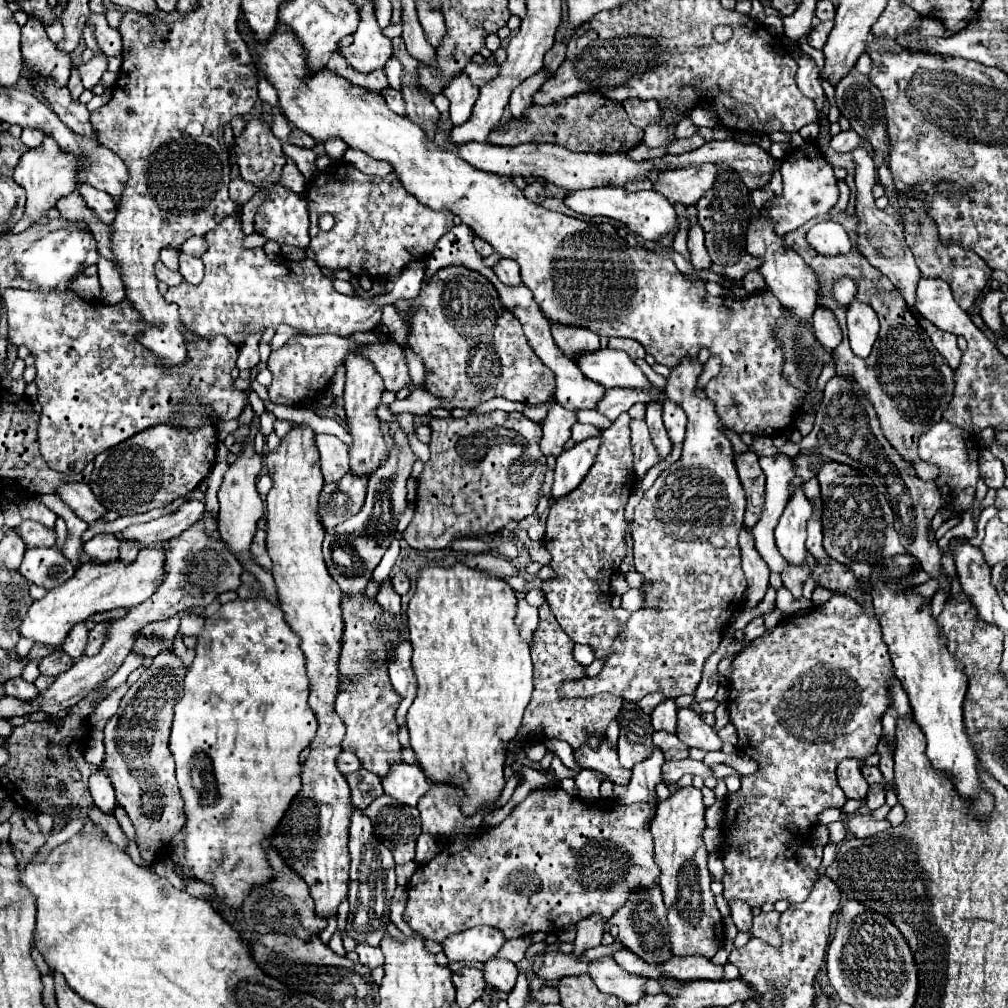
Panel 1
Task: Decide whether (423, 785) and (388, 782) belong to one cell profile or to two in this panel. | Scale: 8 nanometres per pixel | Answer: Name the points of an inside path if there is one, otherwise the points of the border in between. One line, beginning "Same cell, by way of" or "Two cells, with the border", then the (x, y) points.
Same cell, by way of (420, 779), (406, 772)

